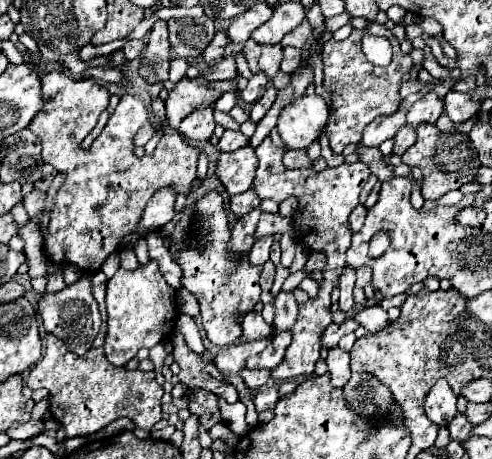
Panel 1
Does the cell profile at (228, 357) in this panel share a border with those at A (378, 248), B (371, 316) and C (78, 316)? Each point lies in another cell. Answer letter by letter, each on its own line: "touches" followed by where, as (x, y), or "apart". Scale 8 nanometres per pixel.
A: apart
B: apart
C: apart

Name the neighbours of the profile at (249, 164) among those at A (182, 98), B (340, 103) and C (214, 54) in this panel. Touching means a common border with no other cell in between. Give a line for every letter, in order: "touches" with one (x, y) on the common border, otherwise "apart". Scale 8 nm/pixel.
A: apart
B: apart
C: apart

